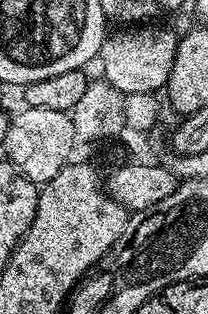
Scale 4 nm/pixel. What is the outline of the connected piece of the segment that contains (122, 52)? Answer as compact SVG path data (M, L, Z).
M142 24L126 28L114 36L107 35L98 55L102 68L101 75L114 89L127 96L130 94L147 94L163 89L173 67L178 44L176 32L158 27L158 24Z

